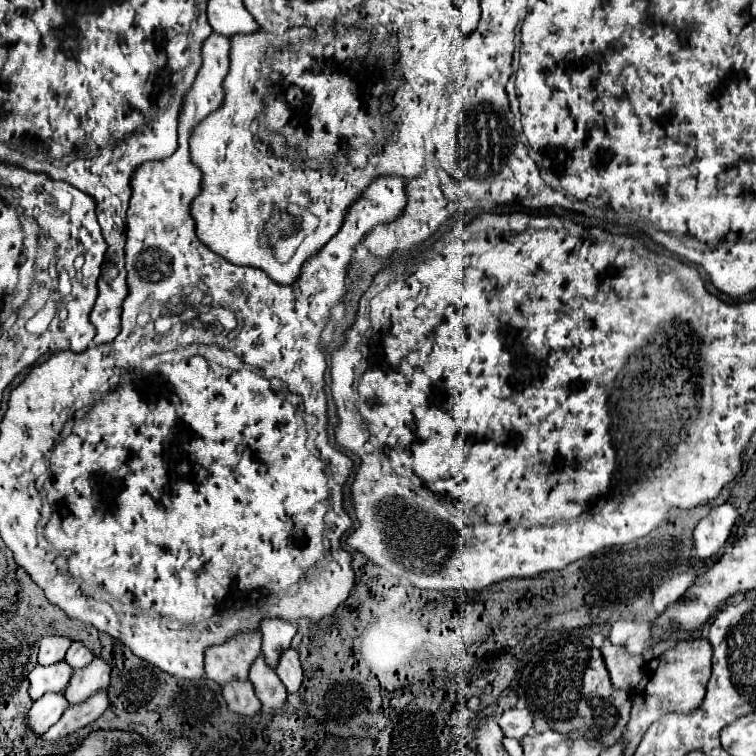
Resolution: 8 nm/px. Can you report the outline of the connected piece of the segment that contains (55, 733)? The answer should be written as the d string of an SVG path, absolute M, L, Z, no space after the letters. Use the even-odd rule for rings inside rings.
M107 688L95 692L91 698L75 704L75 706L69 706L65 710L65 714L61 716L61 720L51 726L51 730L47 730L41 740L55 740L55 738L61 738L61 736L67 736L69 732L75 732L87 724L91 724L93 720L97 720L109 706L109 694L107 694Z

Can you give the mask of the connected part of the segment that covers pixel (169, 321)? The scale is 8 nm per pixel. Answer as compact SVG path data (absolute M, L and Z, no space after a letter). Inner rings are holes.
M159 316L159 318L153 322L153 330L155 330L157 336L171 332L171 326L175 326L173 320L175 320L173 316L171 316L171 318L167 318L167 316Z

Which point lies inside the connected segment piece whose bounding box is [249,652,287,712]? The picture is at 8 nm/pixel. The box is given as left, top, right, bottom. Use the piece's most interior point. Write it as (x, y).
(271, 692)

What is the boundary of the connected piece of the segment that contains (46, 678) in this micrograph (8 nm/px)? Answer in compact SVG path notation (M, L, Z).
M65 660L55 662L51 666L35 666L33 672L29 674L29 682L31 682L29 696L33 700L37 700L45 692L61 692L61 690L65 690L65 686L69 684L71 674L73 674L73 668Z

